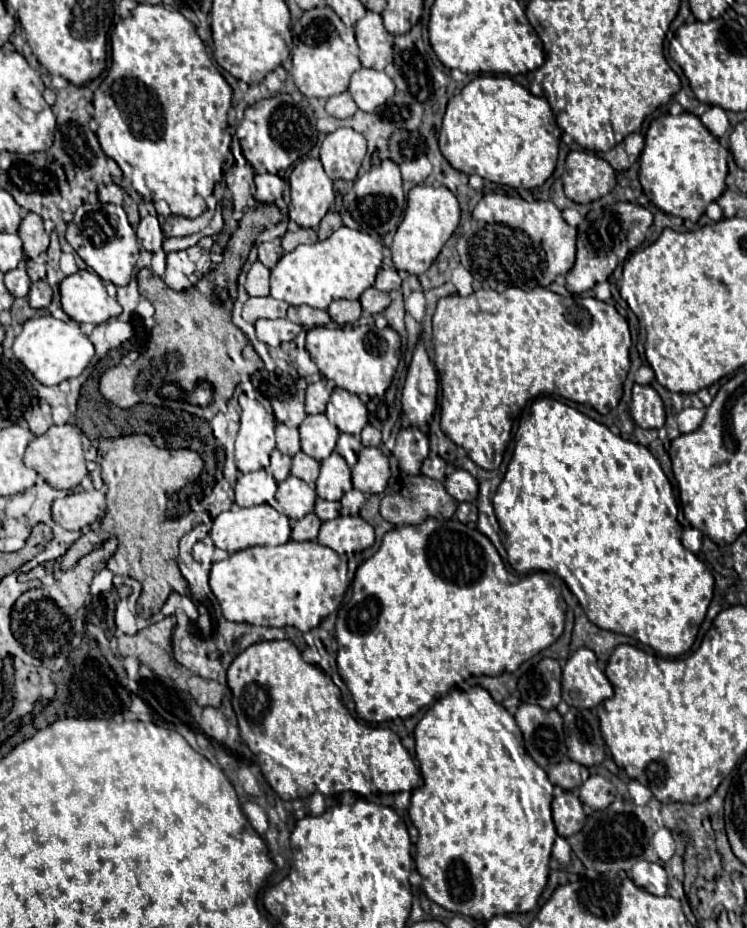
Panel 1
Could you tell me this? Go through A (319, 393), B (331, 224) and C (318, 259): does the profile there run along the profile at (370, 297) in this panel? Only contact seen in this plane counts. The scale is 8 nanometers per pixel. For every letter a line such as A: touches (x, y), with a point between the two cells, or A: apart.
A: apart
B: apart
C: touches (364, 291)

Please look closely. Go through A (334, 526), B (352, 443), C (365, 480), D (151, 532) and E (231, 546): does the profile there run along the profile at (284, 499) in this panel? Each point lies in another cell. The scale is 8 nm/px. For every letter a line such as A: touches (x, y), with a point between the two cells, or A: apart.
A: apart
B: apart
C: apart
D: apart
E: touches (284, 514)

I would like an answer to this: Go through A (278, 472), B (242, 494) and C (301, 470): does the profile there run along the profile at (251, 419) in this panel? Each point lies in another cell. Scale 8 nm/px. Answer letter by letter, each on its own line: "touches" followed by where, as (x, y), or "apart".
A: touches (269, 458)
B: touches (257, 469)
C: apart

